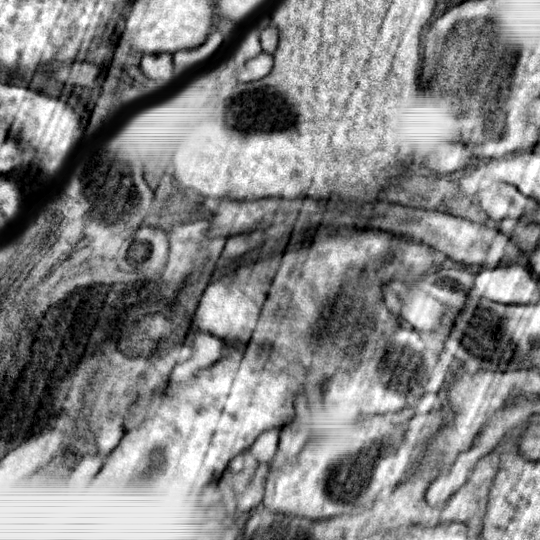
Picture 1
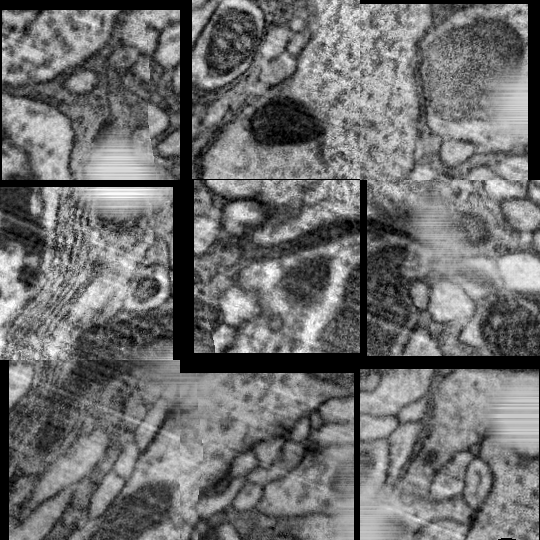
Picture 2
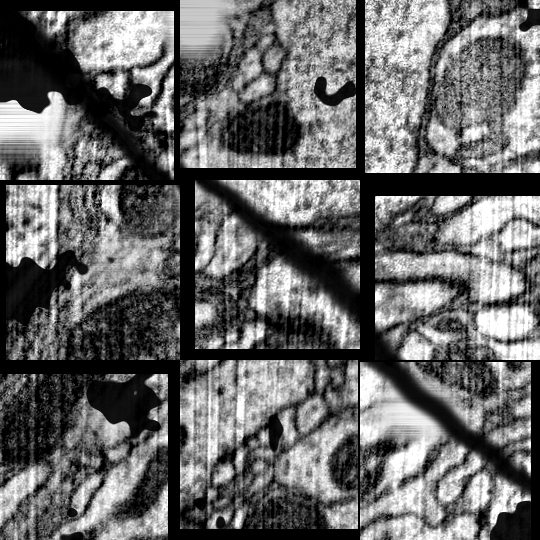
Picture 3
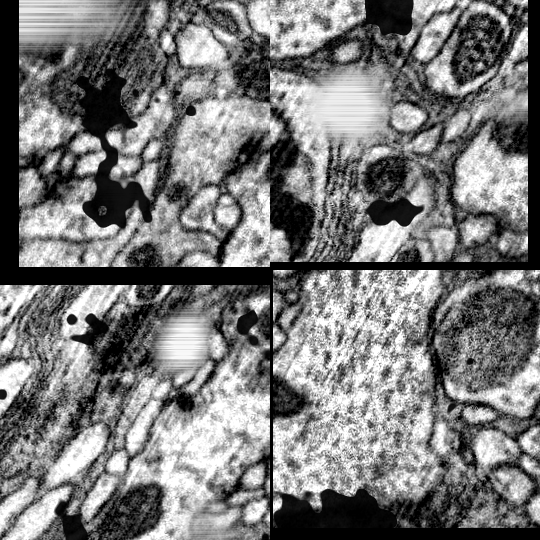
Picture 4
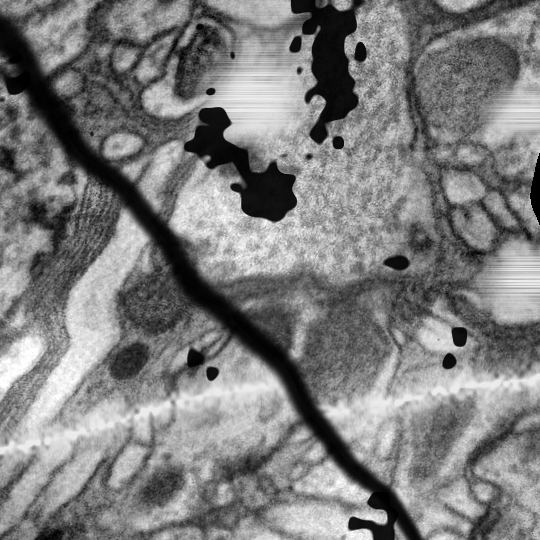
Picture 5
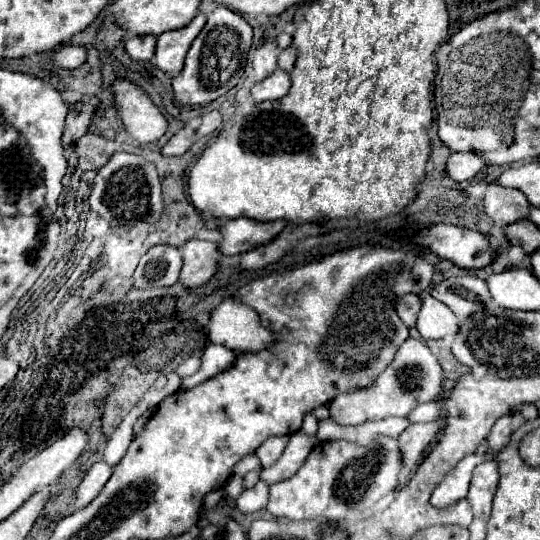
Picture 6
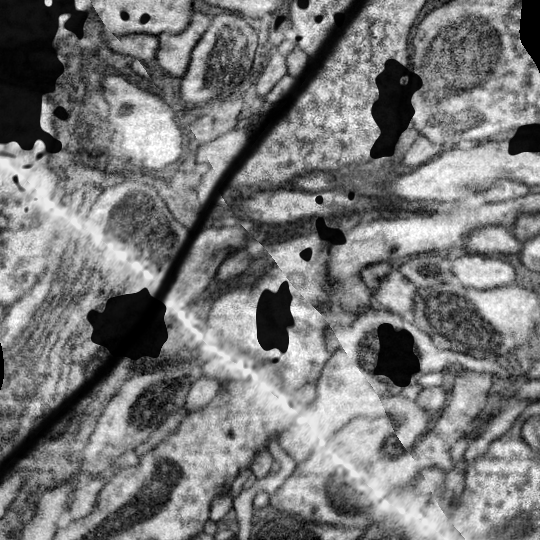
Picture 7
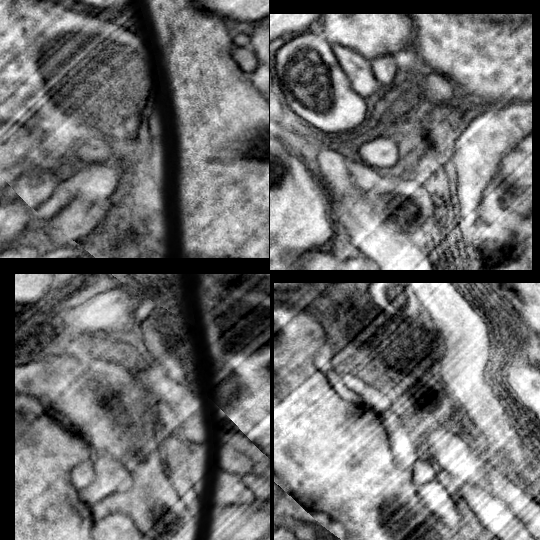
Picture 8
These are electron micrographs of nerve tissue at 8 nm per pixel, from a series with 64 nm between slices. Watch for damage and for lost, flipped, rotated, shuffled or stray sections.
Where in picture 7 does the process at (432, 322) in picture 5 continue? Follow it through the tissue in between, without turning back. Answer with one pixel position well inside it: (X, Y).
(397, 293)

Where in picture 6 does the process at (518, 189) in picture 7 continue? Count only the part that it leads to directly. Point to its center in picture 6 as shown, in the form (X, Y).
(505, 205)

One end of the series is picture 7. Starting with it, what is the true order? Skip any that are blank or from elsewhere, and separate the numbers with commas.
7, 3, 1, 6, 2, 4, 8, 5

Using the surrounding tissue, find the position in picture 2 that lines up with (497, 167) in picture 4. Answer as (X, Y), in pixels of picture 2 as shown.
(250, 160)

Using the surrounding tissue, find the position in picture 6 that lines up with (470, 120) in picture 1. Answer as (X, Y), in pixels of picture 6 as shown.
(480, 131)

